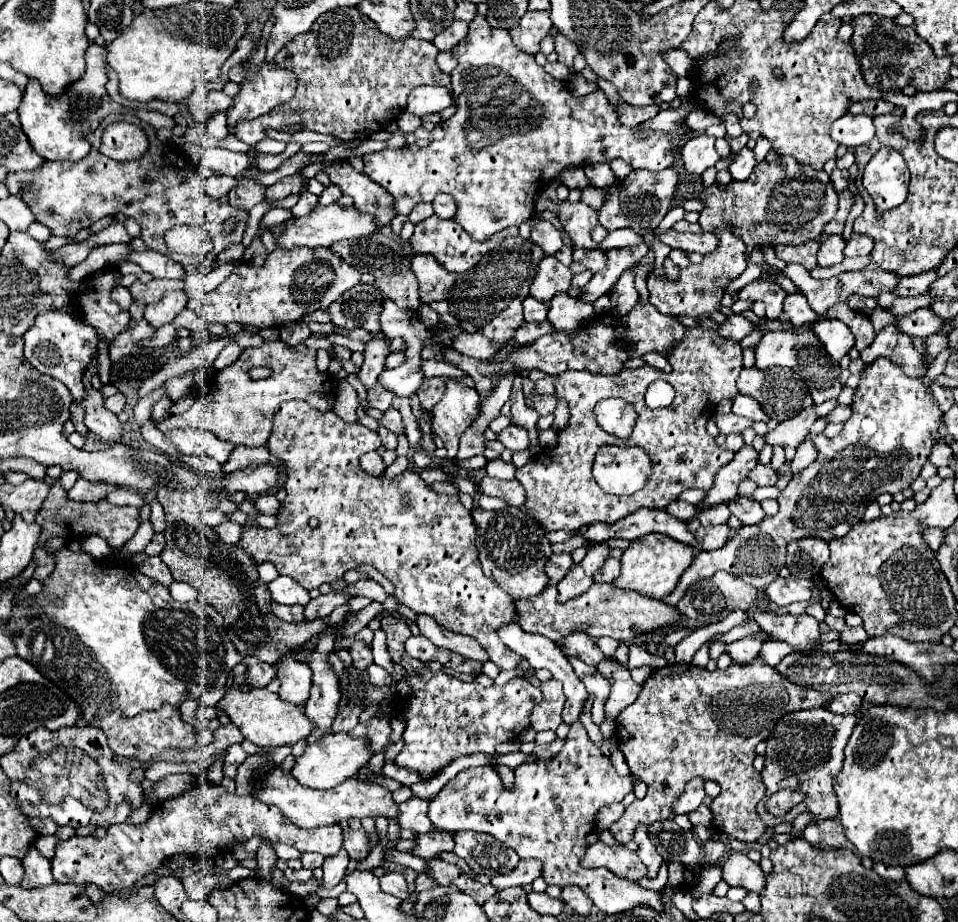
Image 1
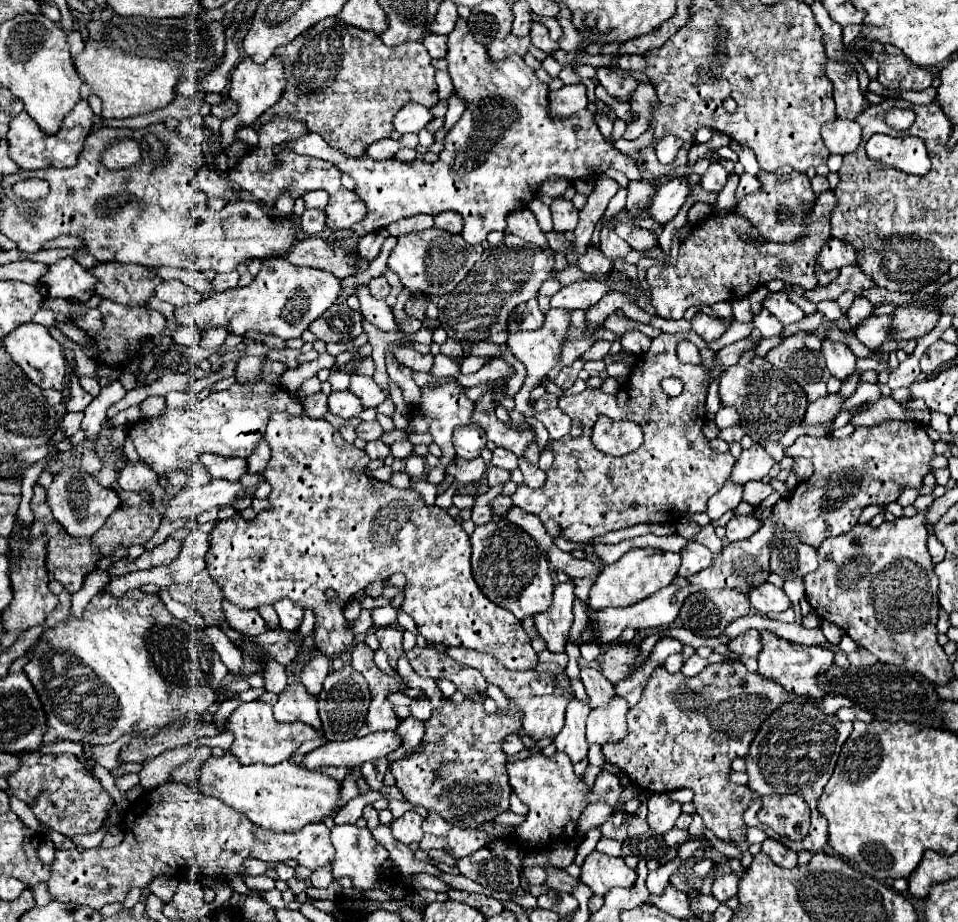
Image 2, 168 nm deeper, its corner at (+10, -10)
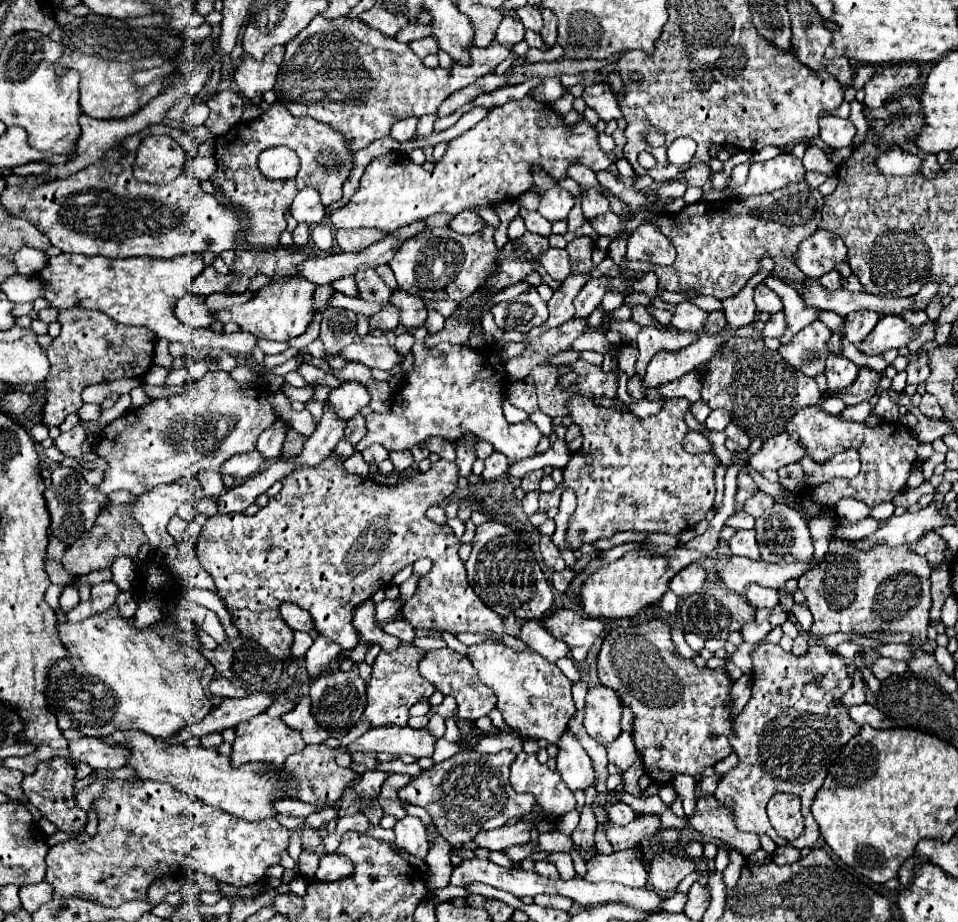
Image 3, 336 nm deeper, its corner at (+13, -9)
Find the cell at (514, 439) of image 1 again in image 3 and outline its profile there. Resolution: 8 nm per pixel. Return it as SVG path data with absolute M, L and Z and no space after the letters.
M493 453L491 457L485 459L485 471L483 471L483 479L497 479L501 475L505 475L509 467L509 461L503 453Z

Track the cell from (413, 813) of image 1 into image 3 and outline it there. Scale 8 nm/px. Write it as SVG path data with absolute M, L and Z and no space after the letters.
M419 817L399 819L397 825L393 827L393 831L395 831L395 843L399 847L407 849L417 859L425 859L425 855L429 851L429 843L427 843L425 825L421 823Z

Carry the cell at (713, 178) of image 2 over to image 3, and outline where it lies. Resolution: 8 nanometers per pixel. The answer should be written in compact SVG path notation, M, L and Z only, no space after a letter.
M695 163L689 171L685 171L685 181L687 185L703 187L709 181L709 175L711 175L711 167L707 163Z

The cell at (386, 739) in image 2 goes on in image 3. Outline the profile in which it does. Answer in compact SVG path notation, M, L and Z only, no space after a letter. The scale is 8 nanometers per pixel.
M375 727L369 729L365 735L361 735L357 741L347 745L347 753L353 755L357 751L373 751L373 753L395 753L395 755L413 755L417 759L431 757L433 755L433 743L435 737L431 737L425 729L411 729L411 727Z

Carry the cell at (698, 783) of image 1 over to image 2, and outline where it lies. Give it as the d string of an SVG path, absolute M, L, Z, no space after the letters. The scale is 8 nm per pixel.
M652 794L652 798L648 800L646 822L648 822L652 832L664 834L674 826L680 812L682 812L680 802L670 800L668 794Z

